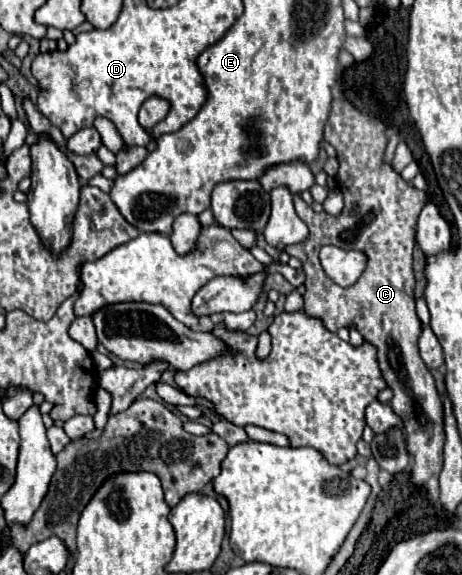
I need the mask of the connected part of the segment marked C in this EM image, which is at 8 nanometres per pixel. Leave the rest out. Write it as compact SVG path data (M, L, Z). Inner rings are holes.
M334 98L332 112L324 128L324 140L330 142L338 154L340 168L336 178L340 176L338 186L344 194L344 210L338 216L300 214L310 230L310 236L296 246L286 246L284 252L296 256L306 272L306 314L322 318L324 326L332 332L340 326L354 326L366 342L376 346L382 378L394 392L390 406L404 422L408 452L414 456L412 482L422 486L430 502L436 502L438 476L444 462L444 412L434 378L418 352L422 324L414 310L412 274L416 218L424 206L426 194L414 190L412 184L402 180L402 176L392 170L392 164L384 160L388 136L380 114L362 112L348 100ZM326 244L344 250L356 248L366 254L368 264L354 286L342 288L326 276L318 260L318 252Z

